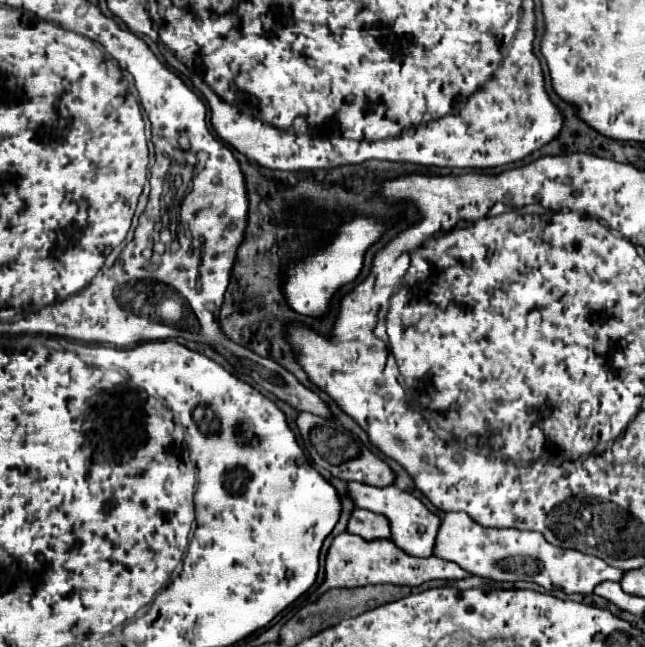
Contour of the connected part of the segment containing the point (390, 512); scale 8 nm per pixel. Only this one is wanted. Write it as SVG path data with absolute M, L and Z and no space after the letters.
M348 483L348 491L350 491L350 497L354 499L356 507L388 517L392 541L402 551L416 555L416 557L432 557L434 555L434 543L436 543L436 535L438 535L438 527L440 527L442 519L436 513L432 513L418 497L414 497L412 493L406 493L398 487L378 489L378 487L370 487L370 485L362 485L362 483Z

